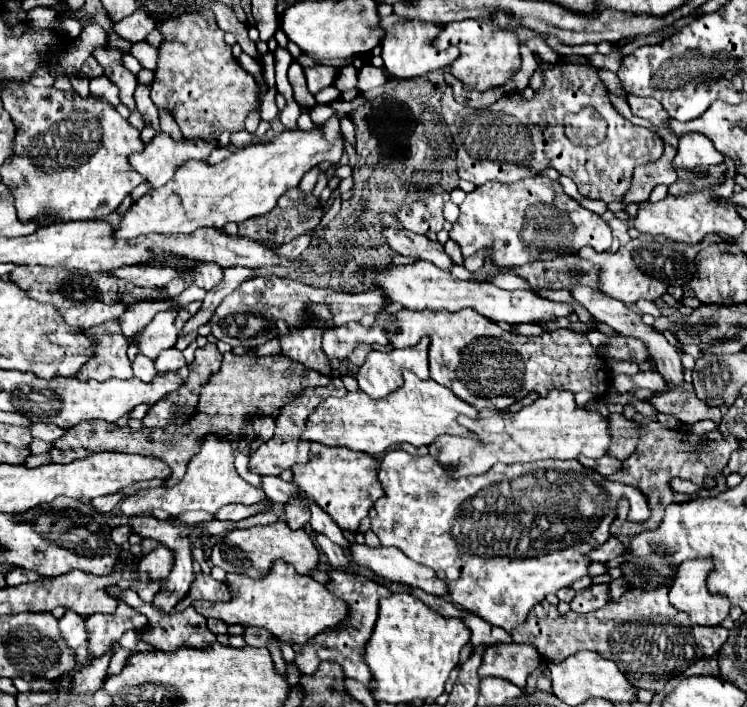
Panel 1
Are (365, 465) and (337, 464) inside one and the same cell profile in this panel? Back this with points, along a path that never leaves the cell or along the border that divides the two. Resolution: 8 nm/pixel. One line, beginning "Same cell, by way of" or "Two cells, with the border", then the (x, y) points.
Same cell, by way of (351, 469)

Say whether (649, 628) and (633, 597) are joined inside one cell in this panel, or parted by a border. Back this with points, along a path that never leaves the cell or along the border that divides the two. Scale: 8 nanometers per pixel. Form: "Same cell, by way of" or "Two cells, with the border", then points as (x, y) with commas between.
Same cell, by way of (634, 616)

